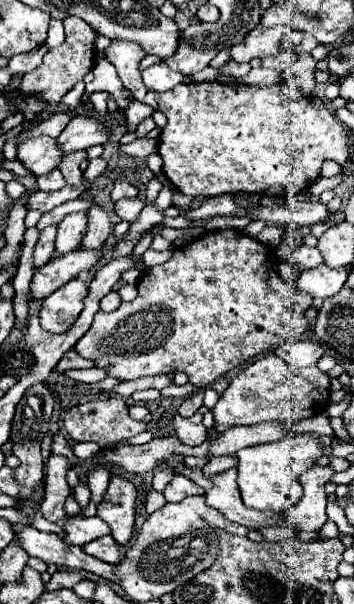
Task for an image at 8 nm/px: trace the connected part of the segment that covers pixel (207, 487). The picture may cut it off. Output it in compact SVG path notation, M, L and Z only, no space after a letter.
M178 462L174 470L176 474L182 474L190 478L192 482L196 482L204 490L206 504L222 512L230 522L242 524L254 530L278 524L278 520L274 520L278 516L276 512L260 512L260 510L252 510L244 506L244 502L240 500L238 484L236 484L236 472L238 472L236 468L228 468L214 476L204 476L202 468L188 468L186 464Z

